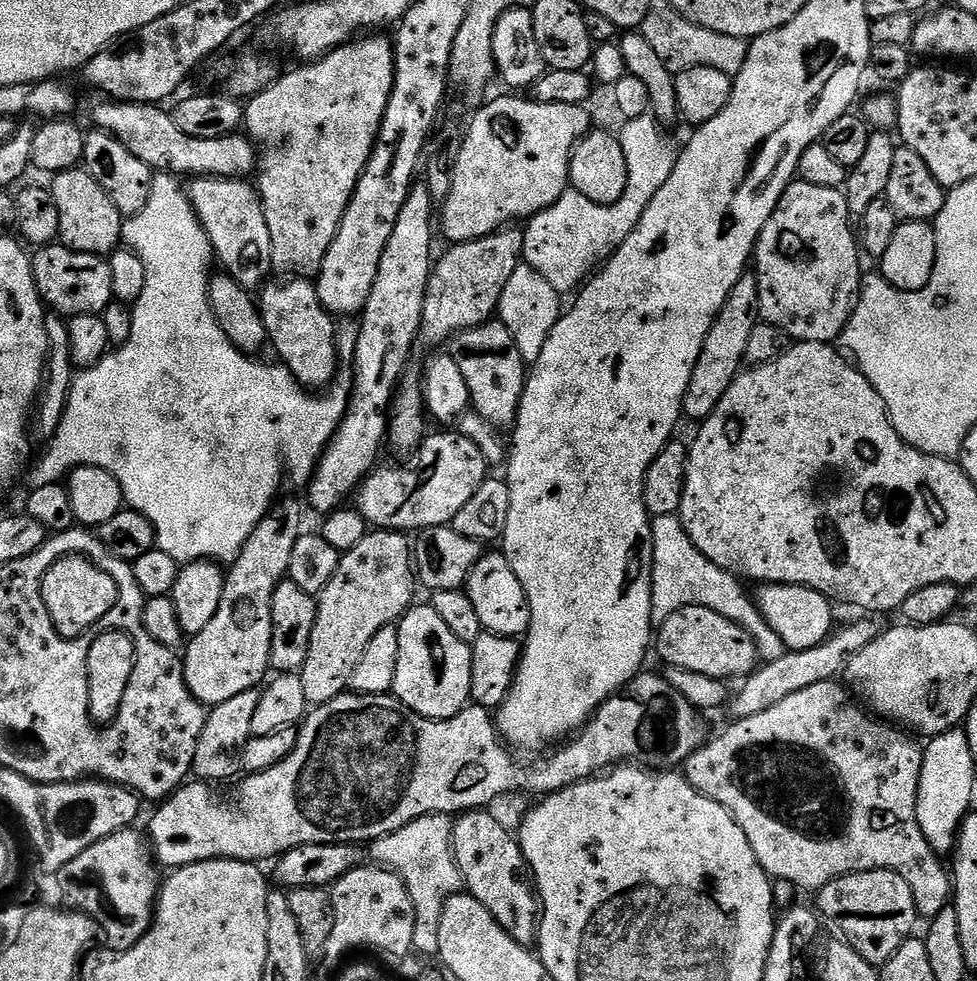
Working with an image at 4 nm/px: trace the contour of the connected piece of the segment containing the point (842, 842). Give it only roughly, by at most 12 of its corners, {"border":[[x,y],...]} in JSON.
{"border":[[836,680],[682,765],[773,881],[949,907],[924,754]]}

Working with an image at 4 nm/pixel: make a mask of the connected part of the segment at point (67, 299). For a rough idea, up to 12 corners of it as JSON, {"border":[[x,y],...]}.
{"border":[[35,249],[40,299],[61,317],[114,303],[105,257]]}

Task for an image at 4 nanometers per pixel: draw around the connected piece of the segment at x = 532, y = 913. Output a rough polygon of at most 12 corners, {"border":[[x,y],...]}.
{"border":[[488,810],[455,817],[467,895],[514,942],[538,940],[519,839]]}

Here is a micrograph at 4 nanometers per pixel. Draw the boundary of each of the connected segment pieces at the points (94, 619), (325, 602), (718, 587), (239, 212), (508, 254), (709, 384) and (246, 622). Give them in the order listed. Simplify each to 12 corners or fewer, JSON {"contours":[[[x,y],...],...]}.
{"contours":[[[64,552],[44,598],[58,636],[100,624],[114,598],[112,572],[84,552]],[[369,531],[318,593],[298,673],[345,695],[418,589],[405,533]],[[679,515],[652,520],[652,622],[686,606],[730,618],[761,661],[782,638]],[[196,178],[188,199],[215,259],[263,289],[272,243],[259,191]],[[524,228],[452,244],[433,263],[419,343],[497,315]],[[755,275],[738,278],[706,334],[683,415],[702,422],[742,371],[759,320]],[[273,504],[231,561],[218,614],[182,652],[215,706],[265,683],[270,606],[302,535]]]}

